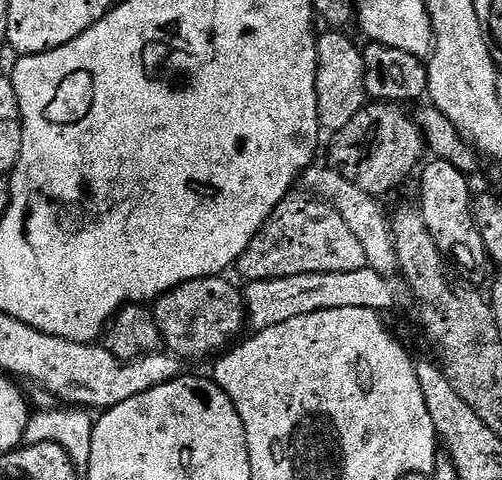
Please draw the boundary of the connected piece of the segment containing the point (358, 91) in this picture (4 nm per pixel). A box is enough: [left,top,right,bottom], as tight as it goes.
[317,30,368,134]

